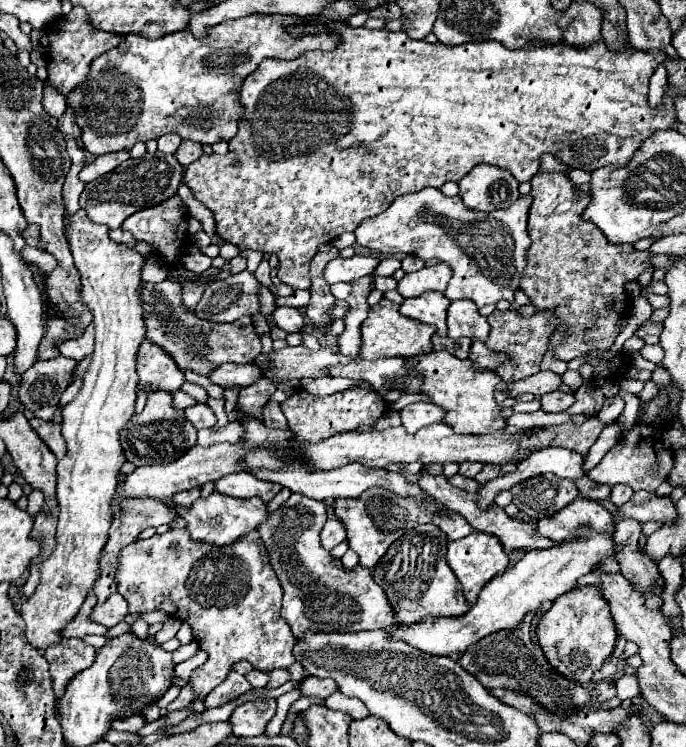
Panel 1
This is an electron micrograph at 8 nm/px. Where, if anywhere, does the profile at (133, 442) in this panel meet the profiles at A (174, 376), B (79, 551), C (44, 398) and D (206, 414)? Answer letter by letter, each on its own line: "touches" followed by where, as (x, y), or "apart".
A: touches (160, 390)
B: touches (120, 439)
C: apart
D: touches (189, 420)

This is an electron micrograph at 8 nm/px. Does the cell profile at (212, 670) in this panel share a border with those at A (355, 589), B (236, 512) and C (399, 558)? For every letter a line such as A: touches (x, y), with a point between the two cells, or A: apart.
A: touches (280, 585)
B: touches (217, 545)
C: apart

